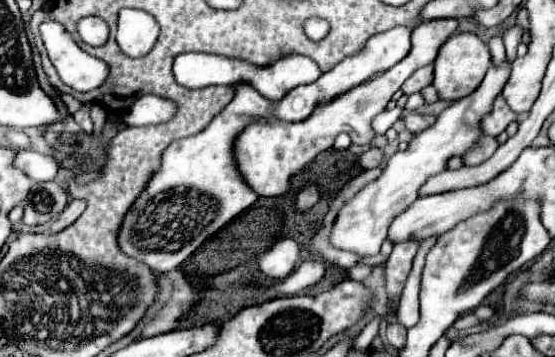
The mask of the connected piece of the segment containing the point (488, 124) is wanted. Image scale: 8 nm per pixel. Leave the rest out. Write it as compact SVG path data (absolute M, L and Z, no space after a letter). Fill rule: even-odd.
M502 94L496 96L494 104L492 104L492 110L482 118L480 122L480 130L484 134L490 134L490 136L498 136L500 132L506 130L506 126L516 120L516 114L506 106L506 100L502 98Z

